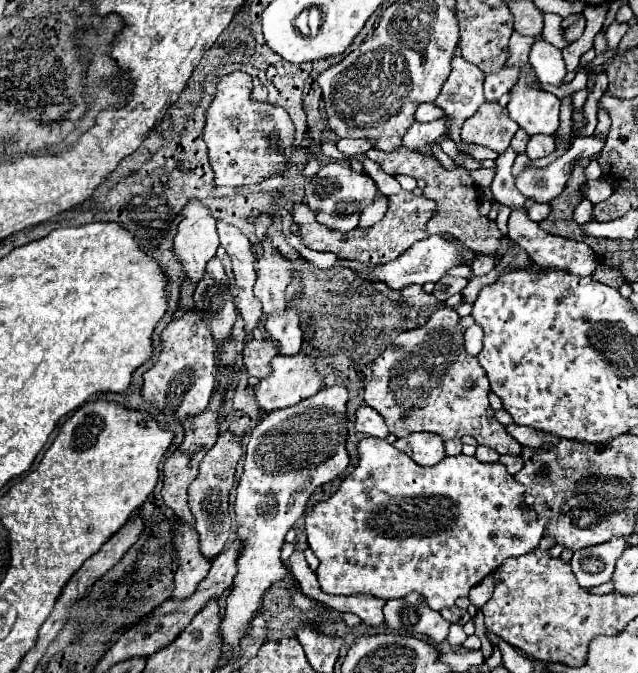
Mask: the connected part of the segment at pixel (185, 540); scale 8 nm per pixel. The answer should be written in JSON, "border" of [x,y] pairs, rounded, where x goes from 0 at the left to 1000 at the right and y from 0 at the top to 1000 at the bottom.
{"border":[[[277,770],[268,790],[271,790],[271,814],[281,832],[281,844],[274,850],[271,889],[284,892],[309,877],[309,868],[328,853],[331,835],[318,832],[309,814],[309,790],[303,782]]]}

